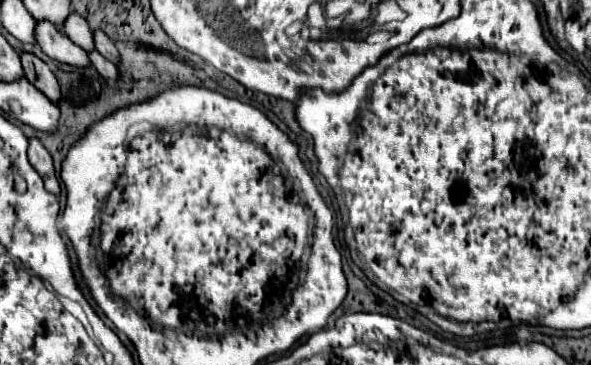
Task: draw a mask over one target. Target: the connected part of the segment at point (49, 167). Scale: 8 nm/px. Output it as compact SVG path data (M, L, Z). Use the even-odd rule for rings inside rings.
M29 138L29 162L33 164L33 168L45 180L45 188L59 196L59 182L55 178L55 168L53 168L51 154L45 150L45 146L41 144L39 138Z

